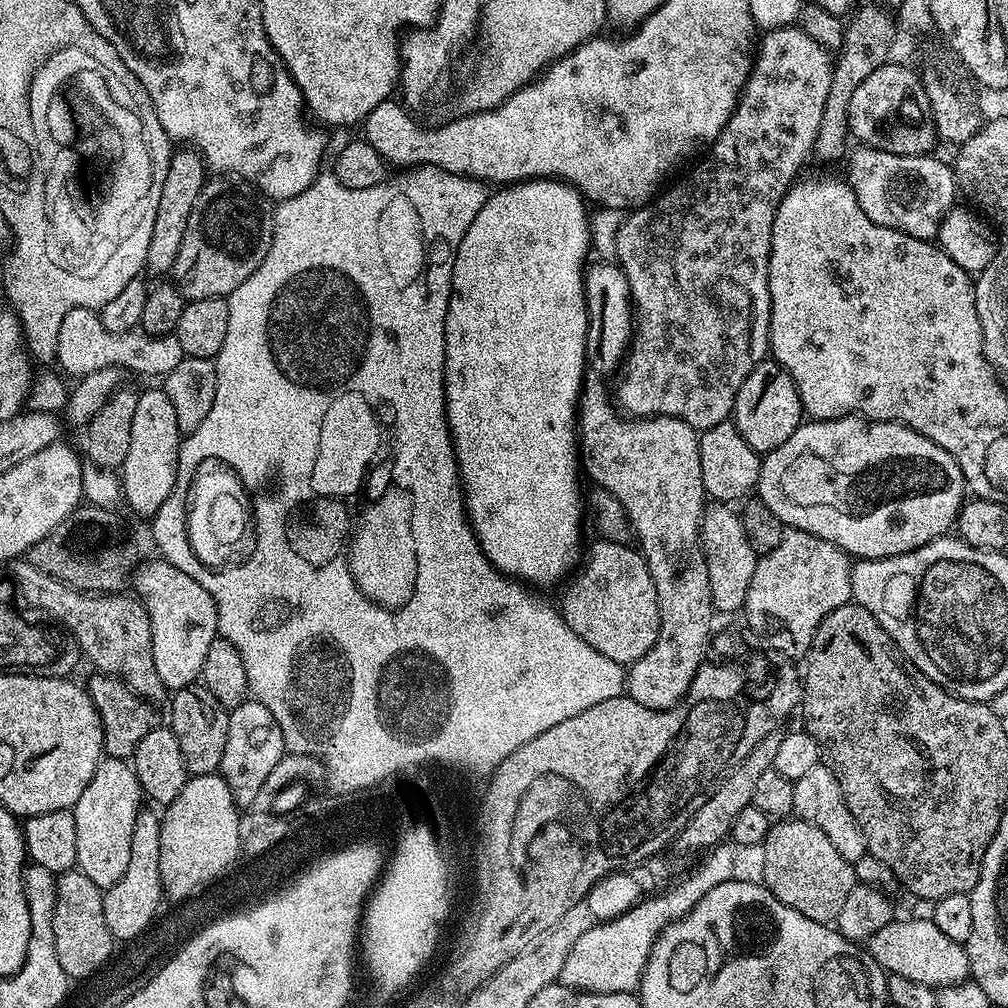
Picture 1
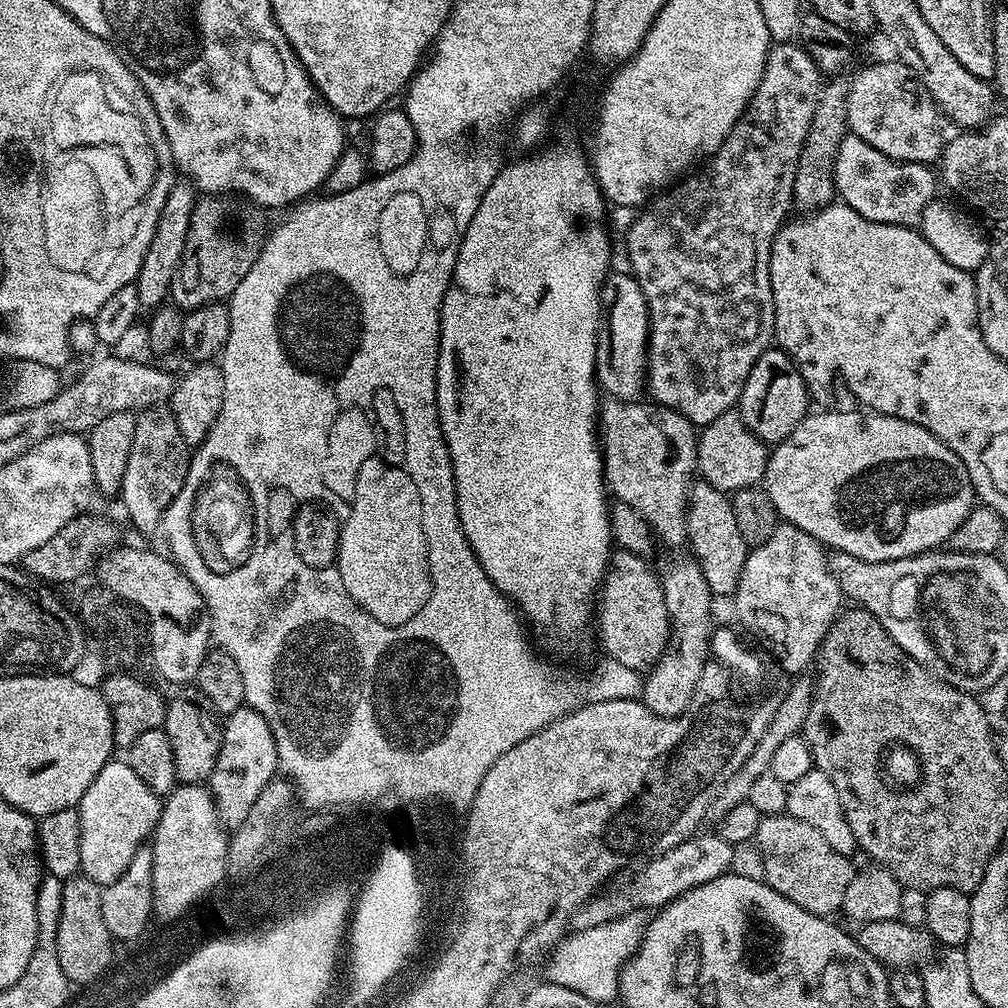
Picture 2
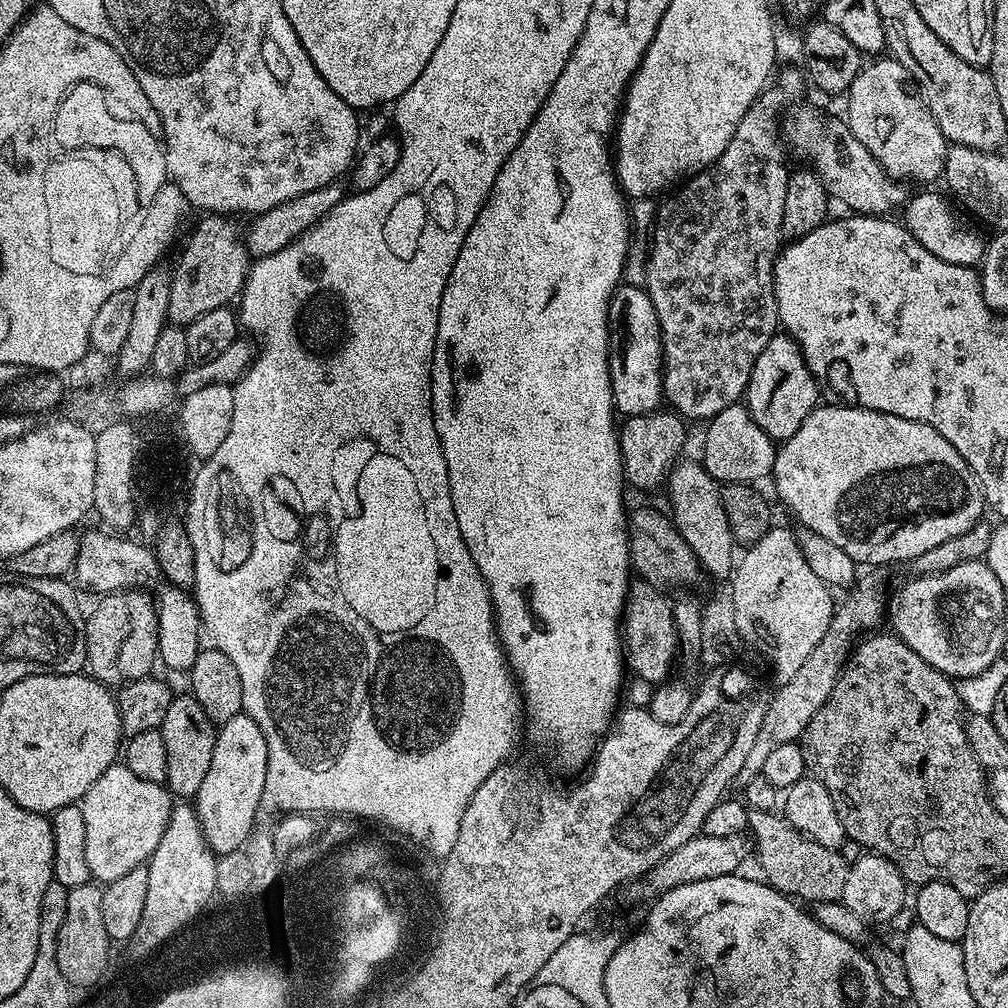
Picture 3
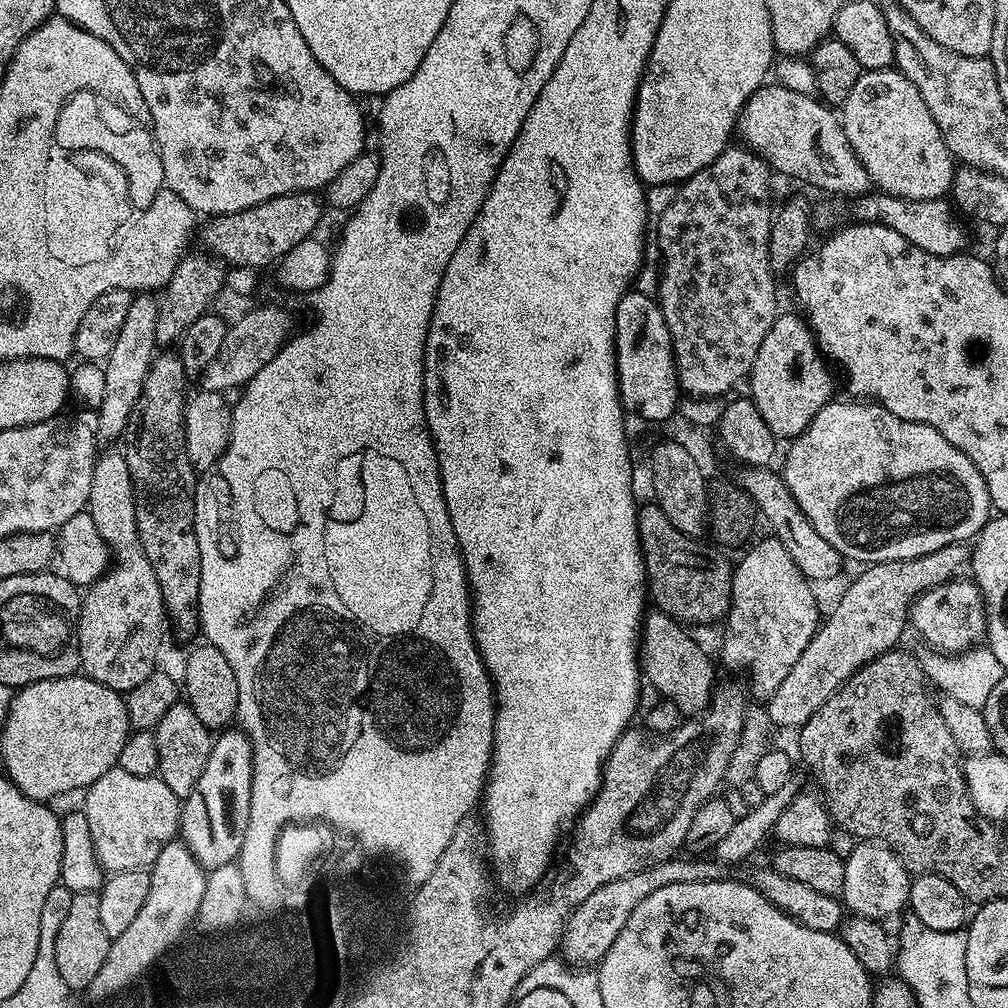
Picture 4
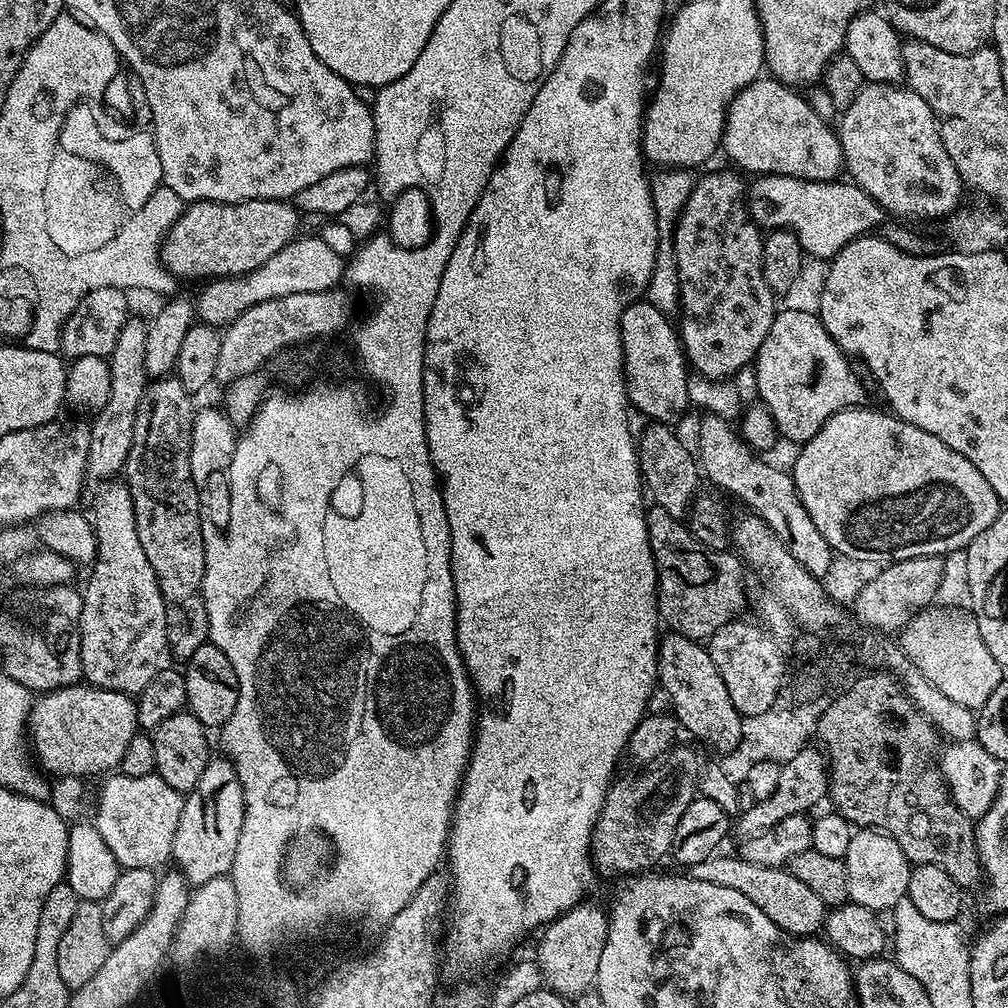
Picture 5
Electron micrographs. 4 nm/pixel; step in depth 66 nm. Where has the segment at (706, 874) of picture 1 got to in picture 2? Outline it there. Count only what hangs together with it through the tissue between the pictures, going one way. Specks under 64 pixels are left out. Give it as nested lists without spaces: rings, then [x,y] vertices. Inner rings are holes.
[[[635,912],[602,922],[602,926],[590,926],[590,930],[565,935],[551,949],[543,979],[550,984],[566,986],[566,990],[574,990],[582,994],[582,998],[590,998],[590,1002],[608,1006],[612,999],[615,1001],[619,997],[620,972],[638,950],[645,927],[645,913]]]

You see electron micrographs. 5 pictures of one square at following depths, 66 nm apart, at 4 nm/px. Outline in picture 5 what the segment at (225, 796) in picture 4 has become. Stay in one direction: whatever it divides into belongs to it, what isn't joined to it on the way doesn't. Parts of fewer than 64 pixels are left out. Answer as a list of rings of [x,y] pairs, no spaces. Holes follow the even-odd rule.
[[[209,759],[206,770],[202,770],[202,778],[198,778],[198,786],[185,795],[182,818],[178,818],[178,830],[174,834],[172,860],[180,875],[192,886],[228,876],[234,862],[234,850],[238,850],[238,834],[244,817],[242,784],[238,782],[232,761],[219,759]]]

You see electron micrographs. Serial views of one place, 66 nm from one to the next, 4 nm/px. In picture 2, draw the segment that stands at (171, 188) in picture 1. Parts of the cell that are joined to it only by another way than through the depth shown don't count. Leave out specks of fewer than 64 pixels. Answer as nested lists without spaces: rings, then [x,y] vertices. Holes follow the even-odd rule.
[[[177,182],[170,190],[170,194],[166,194],[166,206],[162,206],[160,211],[158,226],[150,242],[150,250],[146,250],[146,258],[142,258],[142,270],[138,270],[134,281],[141,309],[155,310],[169,299],[172,279],[176,276],[182,250],[186,246],[186,234],[190,230],[190,214],[197,199],[197,189],[188,182]]]

